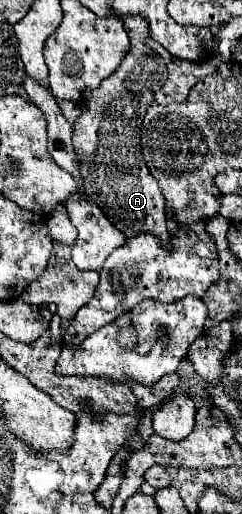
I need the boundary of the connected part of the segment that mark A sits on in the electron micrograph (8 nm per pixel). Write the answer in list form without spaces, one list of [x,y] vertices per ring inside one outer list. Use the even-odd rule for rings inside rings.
[[[127,16],[125,30],[131,38],[131,50],[119,70],[93,90],[81,116],[73,122],[73,142],[81,154],[85,194],[101,206],[105,216],[127,238],[153,234],[163,246],[163,240],[171,238],[165,226],[165,200],[141,156],[141,122],[145,110],[153,104],[155,90],[167,80],[167,68],[165,62],[145,46],[149,26],[143,18]]]

